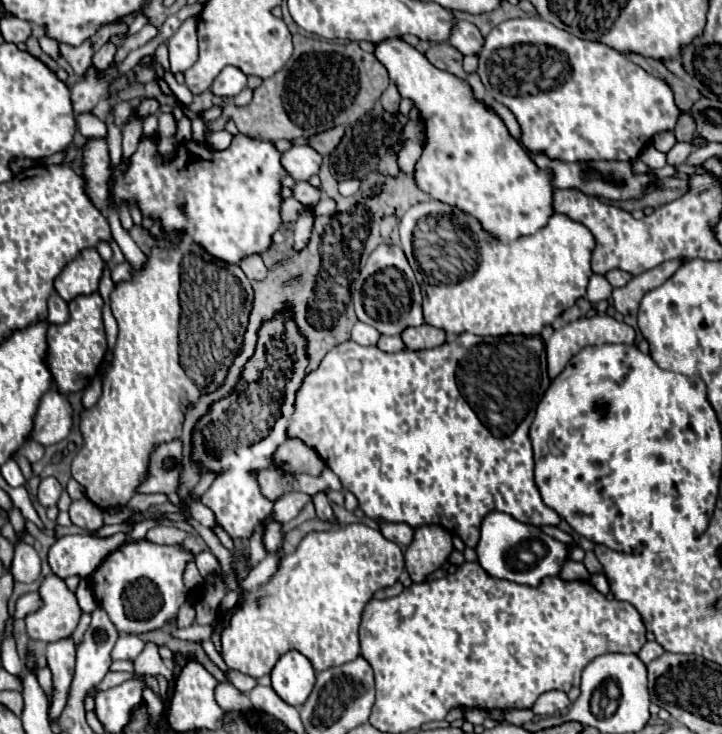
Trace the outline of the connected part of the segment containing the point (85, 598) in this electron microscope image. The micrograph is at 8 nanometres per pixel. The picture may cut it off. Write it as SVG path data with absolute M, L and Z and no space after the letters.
M87 578L81 579L75 594L83 612L91 614L97 608L98 603L88 584Z

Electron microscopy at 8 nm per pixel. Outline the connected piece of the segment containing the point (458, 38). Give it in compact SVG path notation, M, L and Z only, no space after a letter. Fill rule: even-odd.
M452 18L452 30L448 42L462 54L478 54L482 50L484 38L474 24L464 22L460 18Z

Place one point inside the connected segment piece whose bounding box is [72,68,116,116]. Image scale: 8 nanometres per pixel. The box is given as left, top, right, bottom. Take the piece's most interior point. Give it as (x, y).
(86, 93)

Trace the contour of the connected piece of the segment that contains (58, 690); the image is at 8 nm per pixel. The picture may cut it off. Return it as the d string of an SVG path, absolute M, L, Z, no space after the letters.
M62 638L48 644L48 668L54 676L54 702L50 706L50 718L58 718L62 706L66 704L66 690L70 688L70 678L74 676L74 640Z

